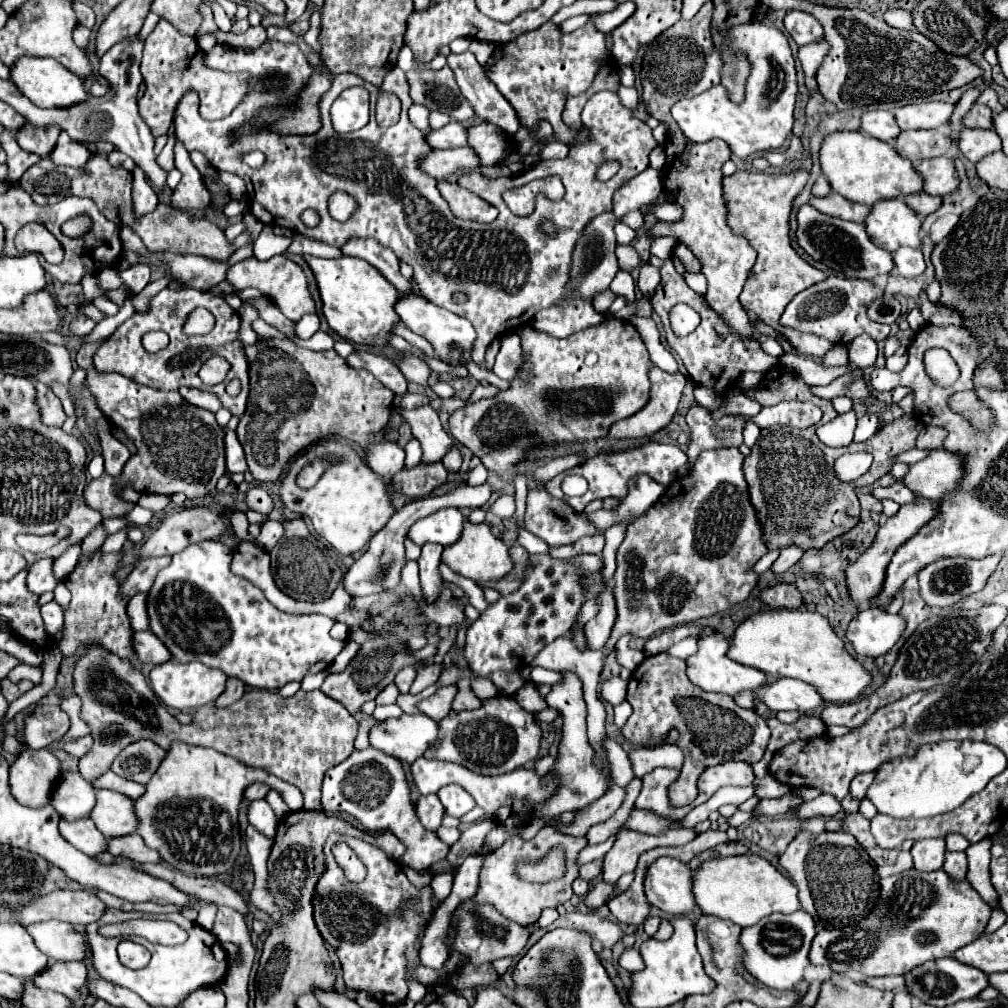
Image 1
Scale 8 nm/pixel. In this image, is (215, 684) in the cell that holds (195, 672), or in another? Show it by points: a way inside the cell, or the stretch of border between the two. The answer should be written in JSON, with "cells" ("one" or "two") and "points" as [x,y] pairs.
{"cells":"one","points":[[201,685]]}

